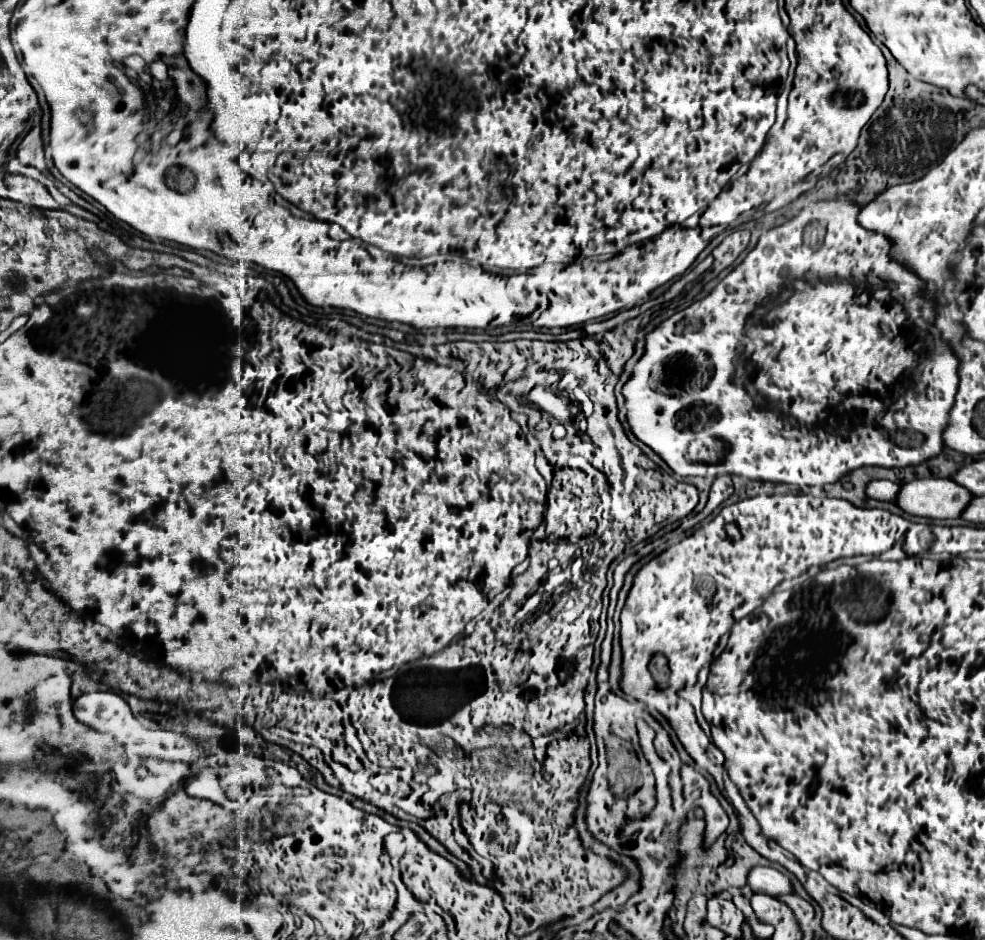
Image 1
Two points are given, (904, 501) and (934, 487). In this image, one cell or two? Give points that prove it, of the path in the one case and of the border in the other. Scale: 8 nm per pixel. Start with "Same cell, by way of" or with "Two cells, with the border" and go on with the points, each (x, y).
Same cell, by way of (921, 498)

